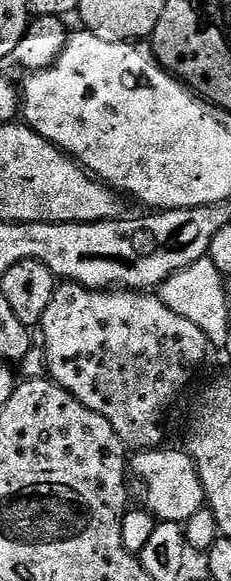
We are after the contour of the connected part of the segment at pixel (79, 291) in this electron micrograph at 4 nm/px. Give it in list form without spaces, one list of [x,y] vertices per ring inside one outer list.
[[[70,282],[60,283],[53,294],[53,302],[49,302],[49,310],[45,310],[43,315],[41,331],[43,331],[44,338],[47,339],[47,368],[51,371],[48,372],[50,379],[62,386],[69,394],[73,394],[73,398],[77,398],[77,402],[89,406],[89,410],[101,414],[101,418],[106,418],[109,426],[113,426],[113,430],[117,430],[124,445],[131,450],[157,448],[164,443],[163,419],[166,418],[171,403],[186,390],[187,383],[195,376],[195,371],[206,362],[207,352],[209,353],[205,334],[201,334],[201,330],[197,330],[197,326],[193,326],[193,322],[189,322],[189,318],[181,318],[181,314],[173,314],[173,310],[169,310],[161,303],[158,295],[148,294],[143,290],[96,290]]]

